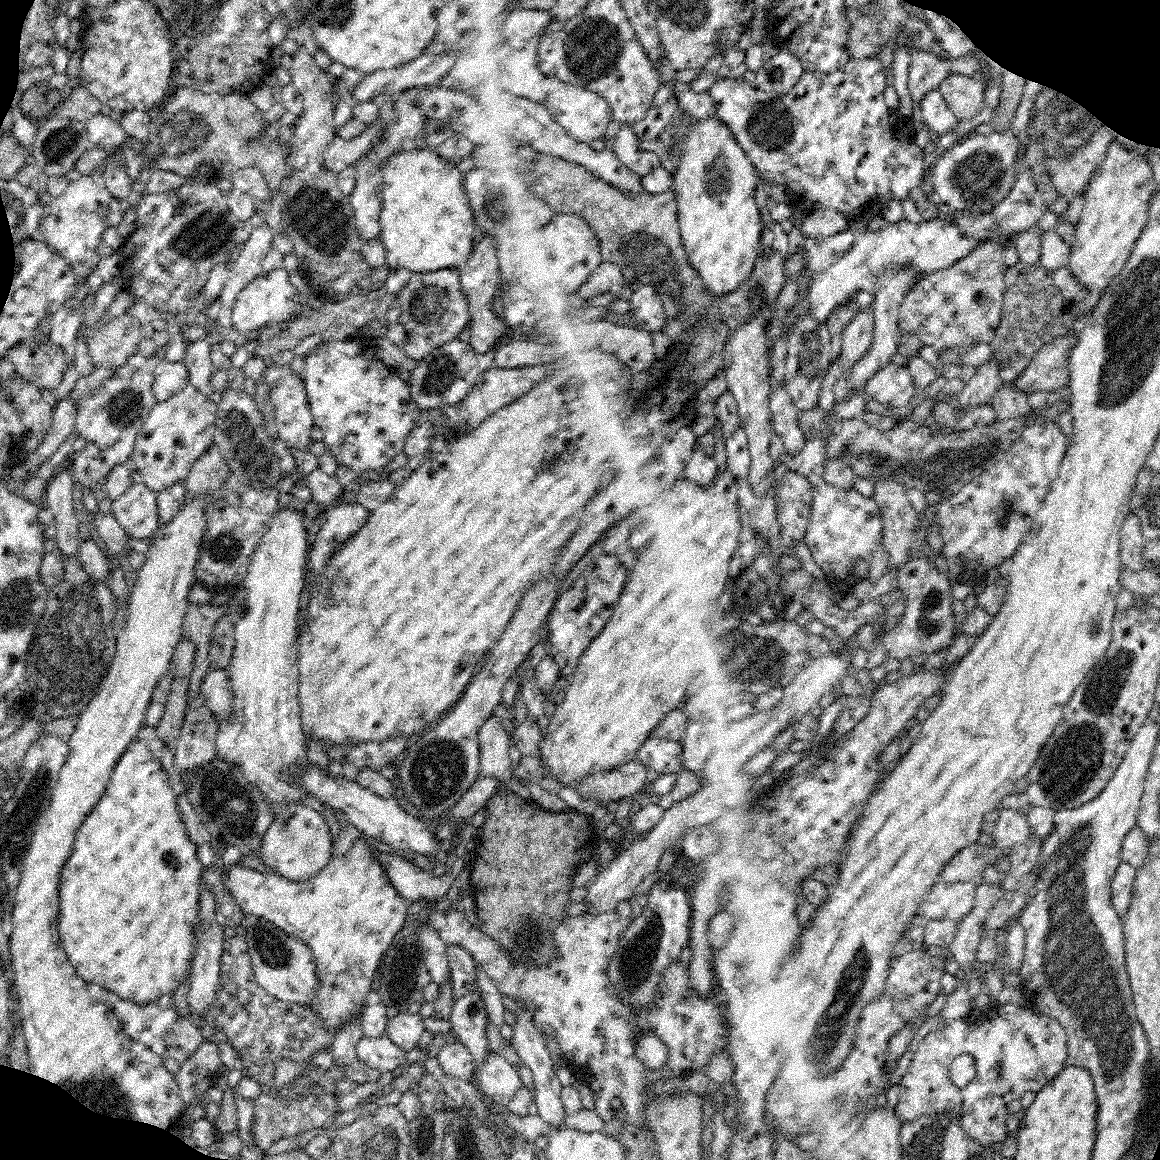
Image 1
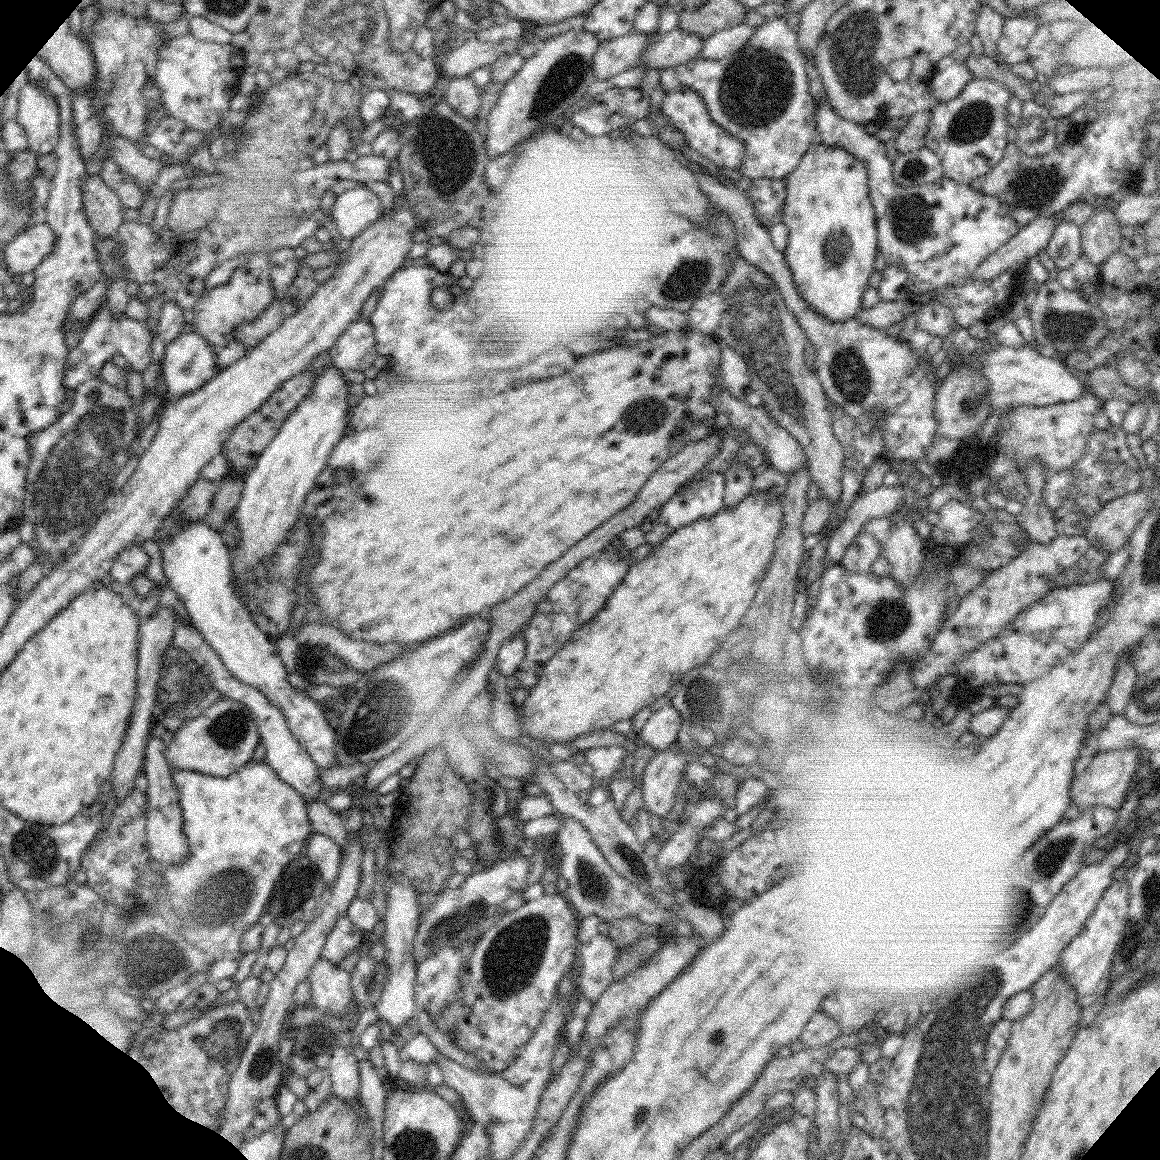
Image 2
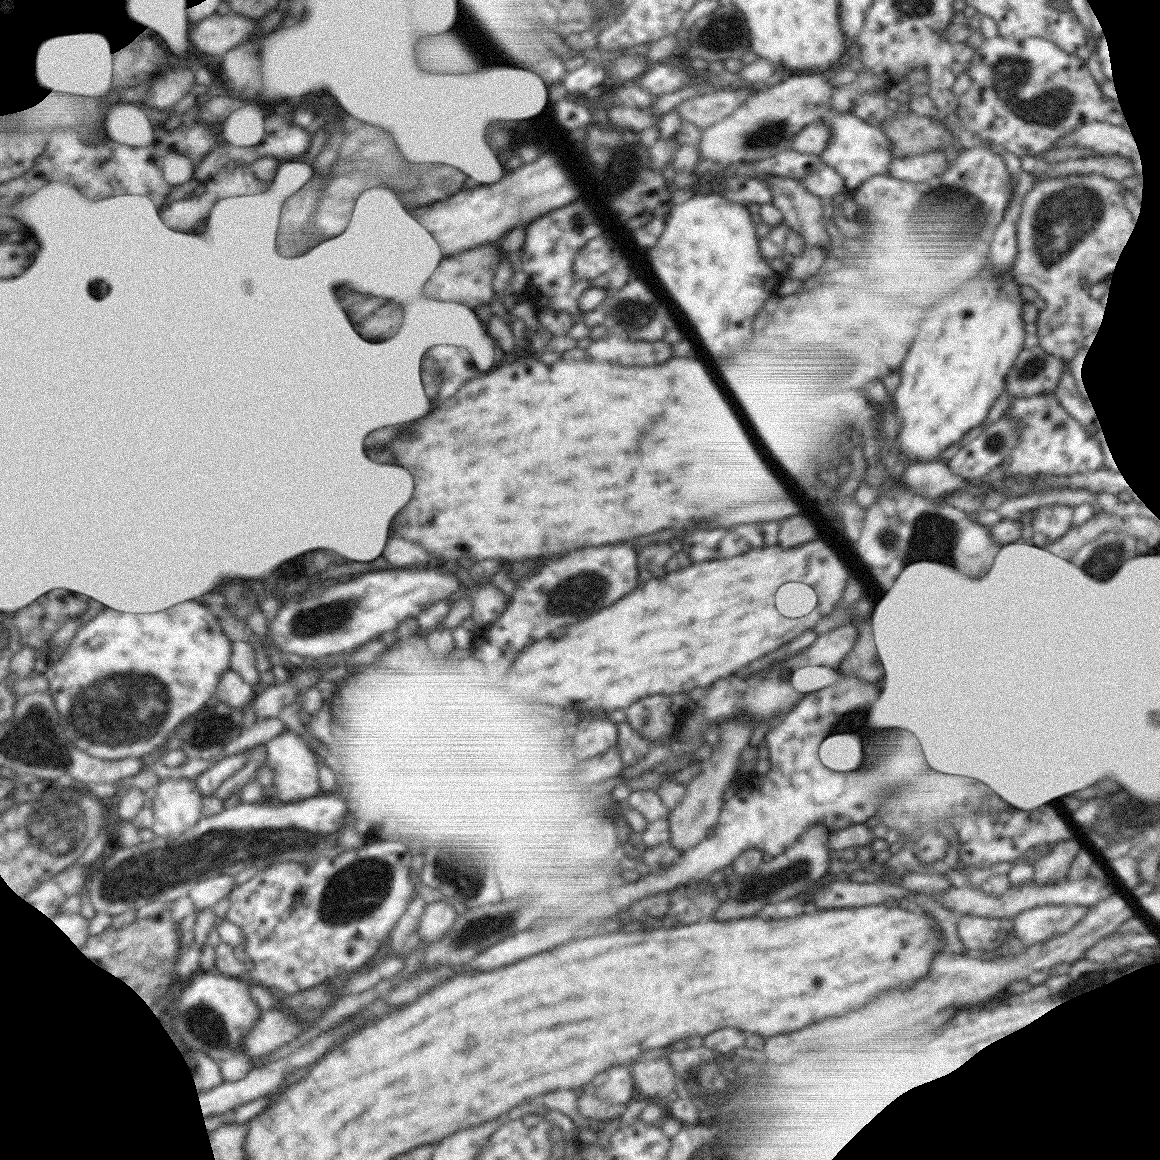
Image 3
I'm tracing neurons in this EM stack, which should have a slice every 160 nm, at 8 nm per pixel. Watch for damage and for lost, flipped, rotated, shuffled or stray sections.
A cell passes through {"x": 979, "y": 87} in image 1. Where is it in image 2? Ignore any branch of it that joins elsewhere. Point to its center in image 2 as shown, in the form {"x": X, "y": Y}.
{"x": 1100, "y": 239}

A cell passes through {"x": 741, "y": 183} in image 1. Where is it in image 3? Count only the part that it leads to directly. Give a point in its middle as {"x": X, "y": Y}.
{"x": 954, "y": 367}

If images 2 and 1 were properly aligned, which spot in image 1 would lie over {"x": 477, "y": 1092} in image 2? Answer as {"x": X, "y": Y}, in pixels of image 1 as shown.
{"x": 642, "y": 1108}

